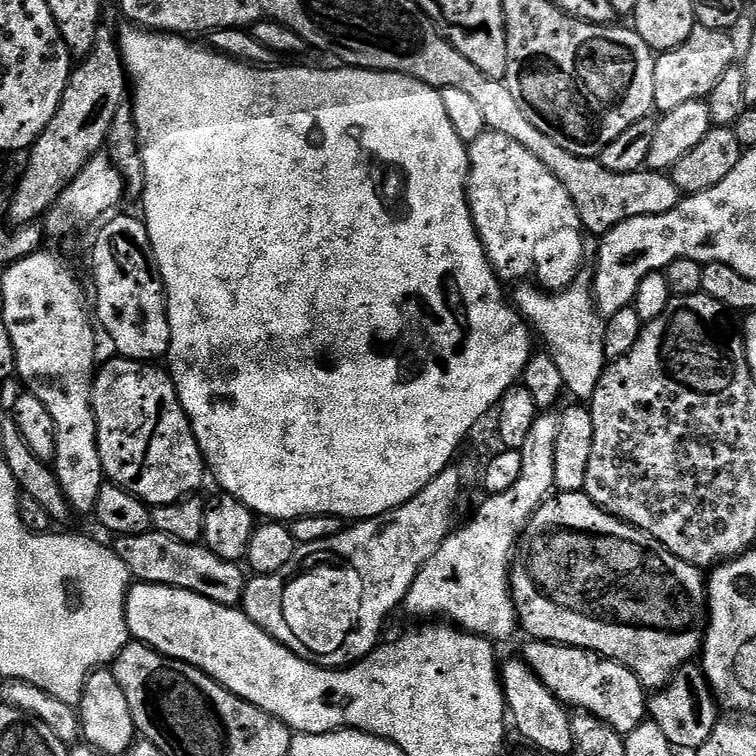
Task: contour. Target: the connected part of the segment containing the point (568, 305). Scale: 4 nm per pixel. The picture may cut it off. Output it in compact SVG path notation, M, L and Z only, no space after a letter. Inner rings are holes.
M582 270L577 273L570 287L553 294L526 282L515 287L517 290L512 297L517 313L548 344L547 351L562 373L565 391L578 399L575 400L578 402L591 401L608 365L605 358L605 323L595 309L591 291L592 278L591 271Z

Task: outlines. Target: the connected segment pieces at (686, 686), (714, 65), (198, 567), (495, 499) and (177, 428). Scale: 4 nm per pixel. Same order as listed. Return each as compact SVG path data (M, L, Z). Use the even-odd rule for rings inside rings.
M692 662L683 664L663 688L651 693L646 712L651 723L656 724L662 734L666 734L666 738L676 750L701 748L718 723L718 701L708 686L703 667Z
M697 27L682 42L682 46L661 52L656 57L654 66L654 102L655 111L663 114L683 106L686 102L704 100L718 86L722 74L734 67L738 60L738 48L733 37L726 32Z
M155 530L137 536L121 536L115 543L114 551L118 558L126 562L129 573L139 583L190 590L194 594L202 594L202 598L210 598L210 602L215 604L236 606L243 601L245 569L239 563L218 558L203 543L183 544Z
M537 415L534 426L530 426L530 435L518 450L522 454L522 474L518 482L514 482L506 494L484 498L472 520L448 533L442 546L420 567L404 599L403 611L417 616L420 622L443 618L449 625L493 642L517 631L510 569L524 527L556 488L554 442L558 442L559 425L559 415Z
M115 359L105 368L103 365L92 381L92 409L96 415L98 454L102 458L105 477L149 506L173 504L199 493L204 476L206 480L204 455L182 410L171 375L163 367L156 368L160 366L148 362Z

